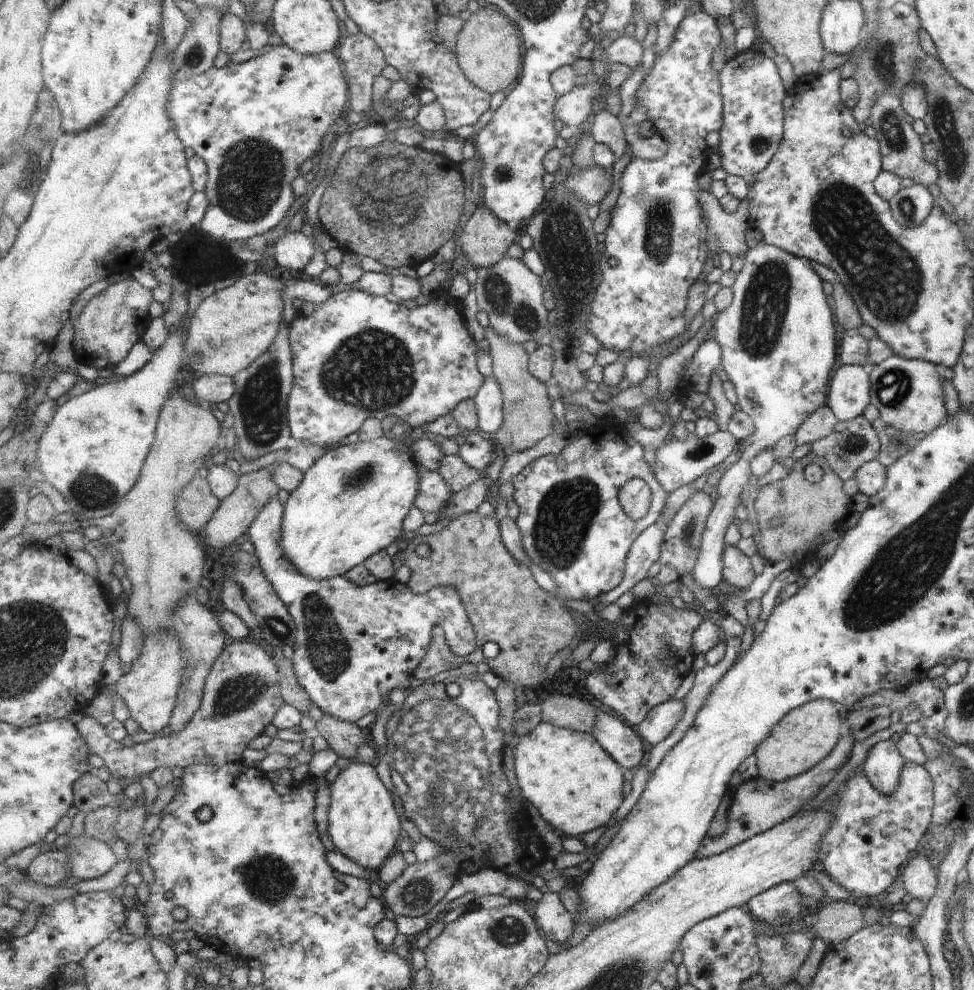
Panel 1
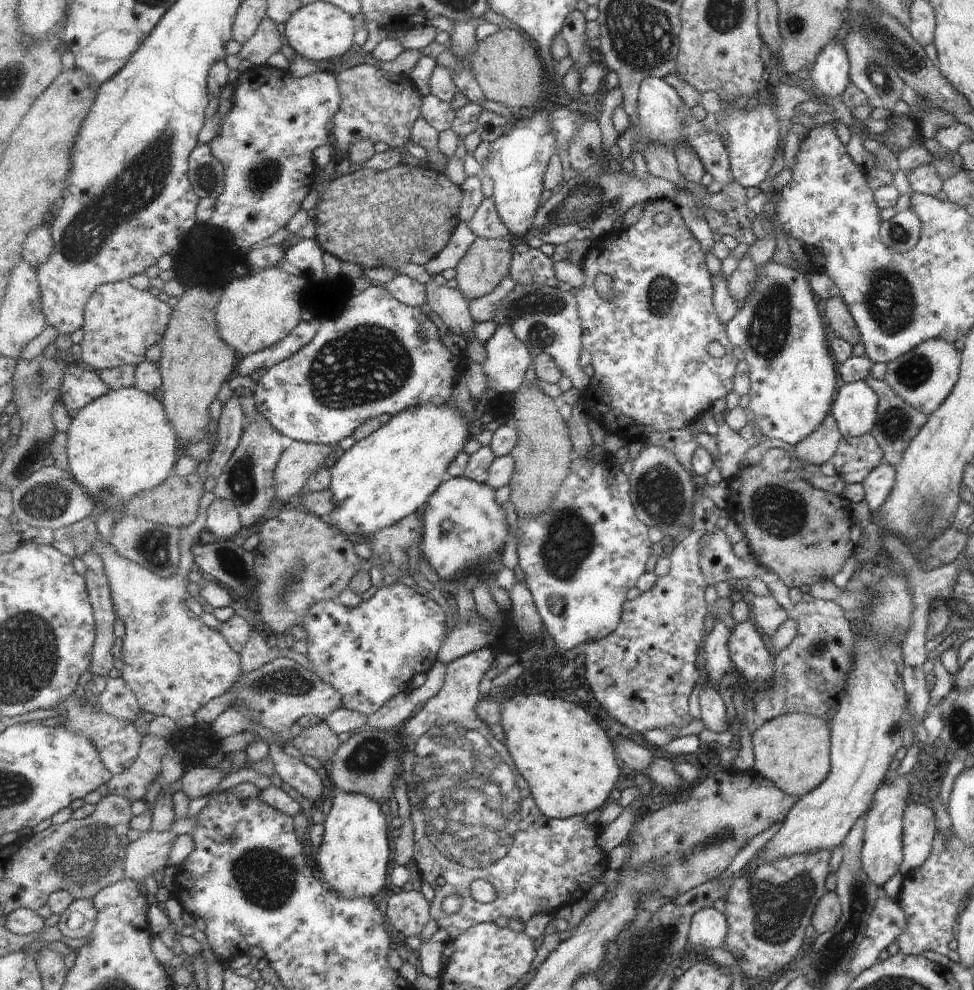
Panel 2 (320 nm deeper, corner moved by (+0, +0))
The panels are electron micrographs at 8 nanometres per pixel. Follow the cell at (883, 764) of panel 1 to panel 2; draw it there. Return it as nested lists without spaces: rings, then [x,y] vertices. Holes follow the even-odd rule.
[[[903,775],[897,777],[890,786],[880,787],[873,793],[869,810],[865,812],[864,835],[860,848],[860,867],[866,879],[876,887],[887,882],[891,875],[898,872],[902,859],[902,812],[905,806],[905,796],[912,792],[912,787]]]

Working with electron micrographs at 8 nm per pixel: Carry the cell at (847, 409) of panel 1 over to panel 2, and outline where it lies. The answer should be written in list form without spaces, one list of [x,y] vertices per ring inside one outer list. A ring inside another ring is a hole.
[[[862,380],[841,385],[829,414],[842,438],[870,432],[877,416],[876,402],[875,393]]]

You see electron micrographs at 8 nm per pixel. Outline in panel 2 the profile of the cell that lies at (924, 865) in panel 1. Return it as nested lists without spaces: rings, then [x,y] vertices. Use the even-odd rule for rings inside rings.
[[[915,802],[904,806],[901,824],[902,859],[898,872],[904,875],[926,859],[937,824],[932,810]]]

